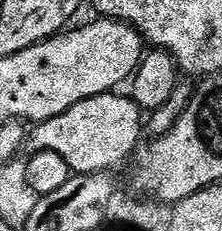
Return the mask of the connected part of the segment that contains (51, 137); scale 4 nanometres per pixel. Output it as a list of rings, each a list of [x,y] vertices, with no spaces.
[[[119,92],[94,95],[82,103],[74,103],[62,115],[54,115],[54,119],[46,119],[31,130],[26,145],[32,153],[54,151],[54,155],[62,155],[72,169],[73,174],[106,173],[116,168],[131,155],[140,141],[142,133],[142,110],[131,96],[119,97]]]

